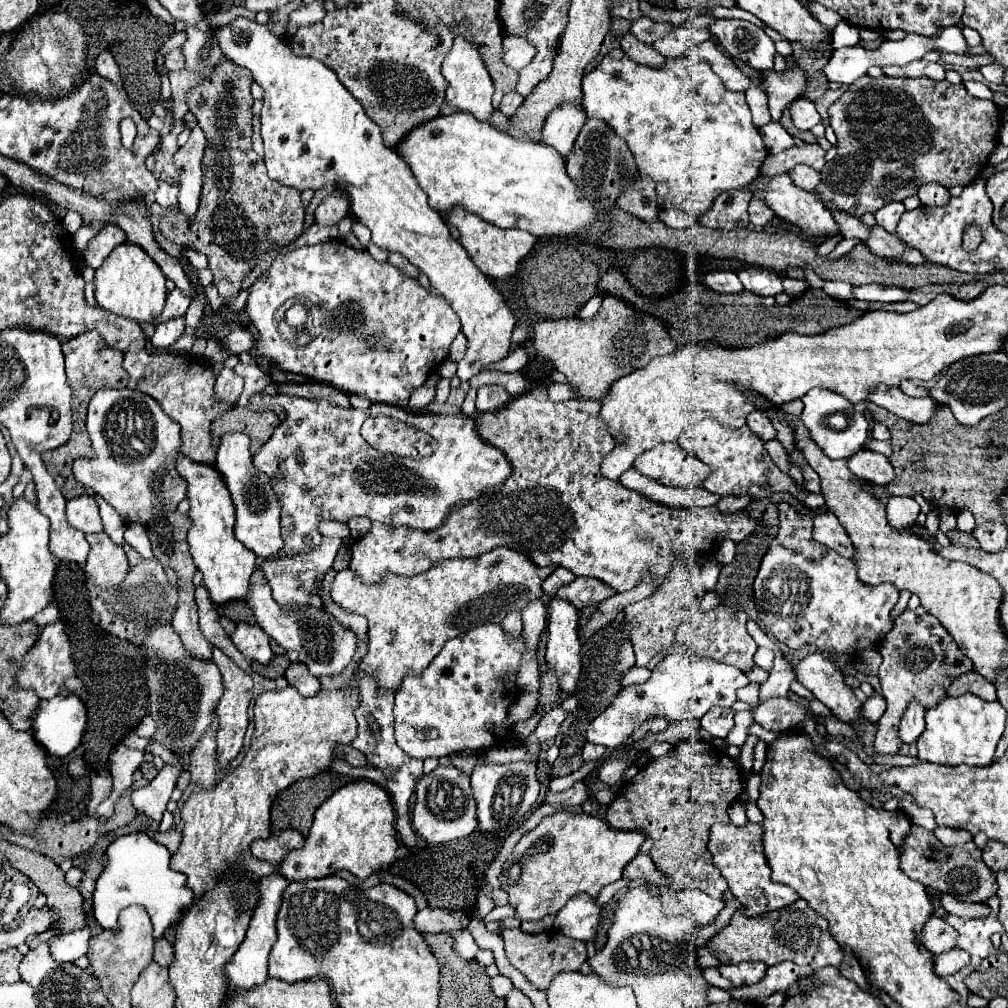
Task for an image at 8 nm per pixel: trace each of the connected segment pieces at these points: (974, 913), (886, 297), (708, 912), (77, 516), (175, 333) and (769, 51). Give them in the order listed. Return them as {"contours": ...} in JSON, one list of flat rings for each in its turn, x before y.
{"contours":[[[947,893,941,895,941,905,947,913,963,917,963,919,977,919,977,917,987,917,991,913,991,909,987,907,987,903,965,903,959,901]],[[861,285,861,287,853,287,853,299,863,299,863,301,891,303,891,301,905,301,907,295,909,295,909,291,893,289,889,285]],[[681,889,681,891,667,891,661,895,663,899,663,913,665,915,689,915,699,925,715,923,719,911,723,909,723,899,713,899,701,889]],[[81,495,67,501,67,519,69,523,83,531,83,533,99,533,101,517,99,517,99,505,91,495]],[[175,317,175,319,169,319,165,323,159,323,157,329,155,329,155,335,151,337,151,343,157,349,167,349,169,345,173,345,185,331,183,321,185,321,183,317]],[[719,19,709,25,725,51,757,71,769,71,775,59,775,43,765,31,749,21]]]}

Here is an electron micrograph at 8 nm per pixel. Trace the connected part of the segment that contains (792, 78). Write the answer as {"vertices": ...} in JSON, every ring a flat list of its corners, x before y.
{"vertices":[[791,67,785,73,775,73,771,69,769,73,763,73,763,89,769,97,771,121,779,121,781,111,807,89,807,77,797,67]]}

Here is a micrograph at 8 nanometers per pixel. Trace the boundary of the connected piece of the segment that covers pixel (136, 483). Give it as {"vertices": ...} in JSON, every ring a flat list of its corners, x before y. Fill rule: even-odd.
{"vertices":[[129,387,99,389,89,403,87,431,93,457,75,459,73,477,85,487,93,487,93,491,121,515,125,525,129,525,129,521,147,525,147,519,153,517,153,509,157,509,157,501,161,503,163,515,167,515,187,497,187,485,173,465,181,443,179,425,163,413,153,397],[153,479,159,479,159,493,155,495,151,489]]}

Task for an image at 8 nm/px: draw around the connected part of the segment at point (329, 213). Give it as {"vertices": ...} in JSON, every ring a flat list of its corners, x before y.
{"vertices":[[333,191,315,211,317,225,335,225,349,213,349,199,341,191]]}

